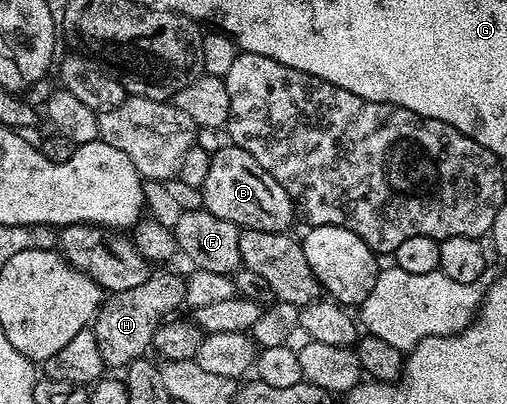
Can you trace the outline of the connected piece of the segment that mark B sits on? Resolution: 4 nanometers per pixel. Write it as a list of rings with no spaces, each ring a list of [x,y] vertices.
[[[224,144],[211,155],[200,194],[203,209],[239,228],[285,233],[293,218],[296,218],[294,202],[283,186],[251,153],[233,144]]]

